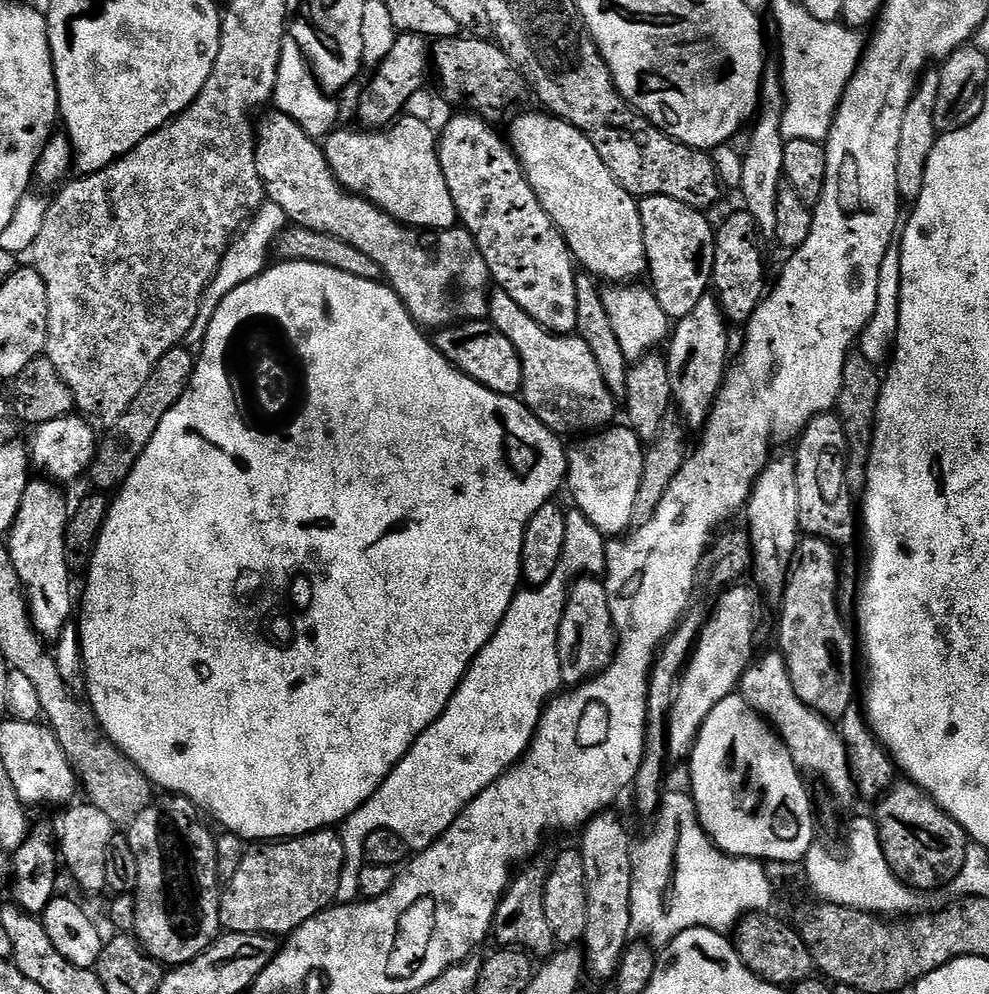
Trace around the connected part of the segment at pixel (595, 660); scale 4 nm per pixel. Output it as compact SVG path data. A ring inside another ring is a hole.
M581 578L568 589L568 601L562 614L562 626L558 626L558 662L560 663L560 678L565 685L575 686L599 676L608 669L608 664L616 657L618 637L616 627L610 614L608 592L603 583L596 578Z

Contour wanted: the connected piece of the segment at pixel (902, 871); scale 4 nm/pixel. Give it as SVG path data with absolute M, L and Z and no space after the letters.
M900 778L897 779L892 791L883 797L875 808L874 819L880 835L882 854L886 854L886 862L890 866L890 870L894 870L894 874L901 882L908 885L909 888L929 894L928 892L934 891L935 888L947 889L952 880L958 878L970 847L968 835L962 826L958 826L958 822L954 822L954 818L950 818L950 814L943 812L932 801L932 797L927 792L923 792L911 780Z

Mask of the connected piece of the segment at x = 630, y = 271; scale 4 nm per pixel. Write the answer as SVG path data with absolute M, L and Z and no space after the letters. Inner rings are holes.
M547 111L528 112L512 124L512 151L528 175L542 210L568 243L572 259L600 282L636 282L648 272L642 218L637 197L630 195L598 158L594 142Z

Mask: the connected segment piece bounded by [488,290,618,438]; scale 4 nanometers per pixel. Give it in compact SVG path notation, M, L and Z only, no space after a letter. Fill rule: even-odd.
M496 290L488 297L488 316L493 328L498 329L503 336L510 338L510 346L518 350L518 358L522 362L522 399L529 410L539 420L555 432L561 438L568 436L579 437L581 434L592 434L597 430L603 430L613 423L618 412L618 400L613 396L612 391L606 386L606 378L602 378L602 370L598 370L598 361L594 354L590 354L590 346L582 342L582 338L575 334L561 334L551 332L544 328L510 294Z

